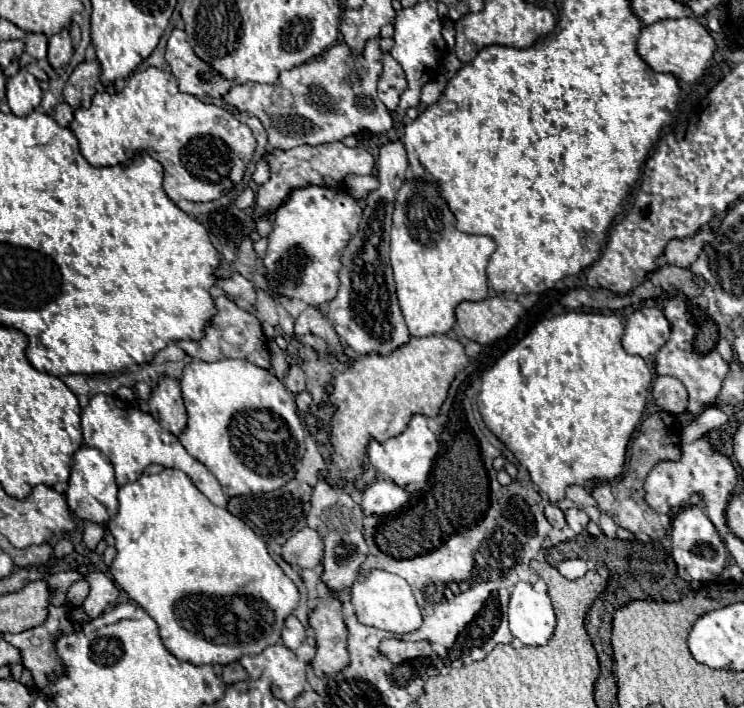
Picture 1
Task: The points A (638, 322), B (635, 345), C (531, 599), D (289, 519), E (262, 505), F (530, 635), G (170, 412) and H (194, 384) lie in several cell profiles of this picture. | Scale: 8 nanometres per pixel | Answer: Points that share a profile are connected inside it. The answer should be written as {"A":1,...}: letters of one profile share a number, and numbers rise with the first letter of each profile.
{"A":1,"B":1,"C":2,"D":3,"E":3,"F":2,"G":4,"H":5}

